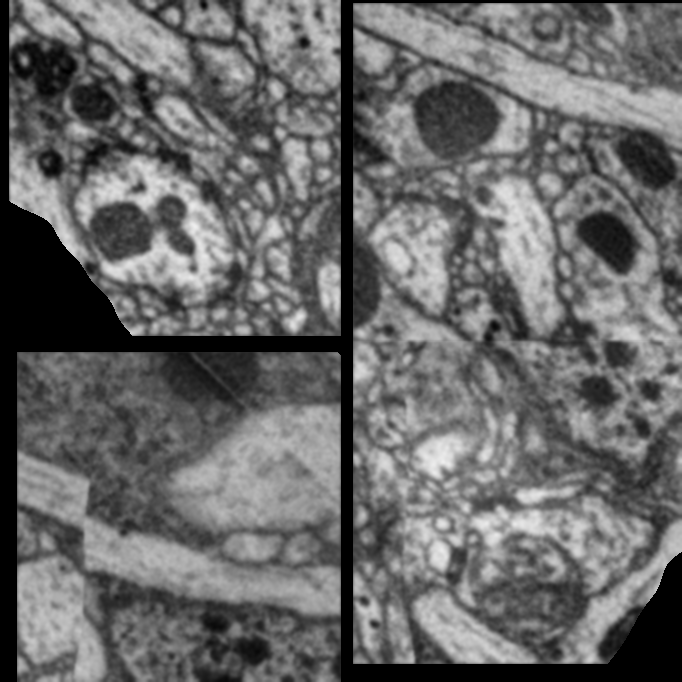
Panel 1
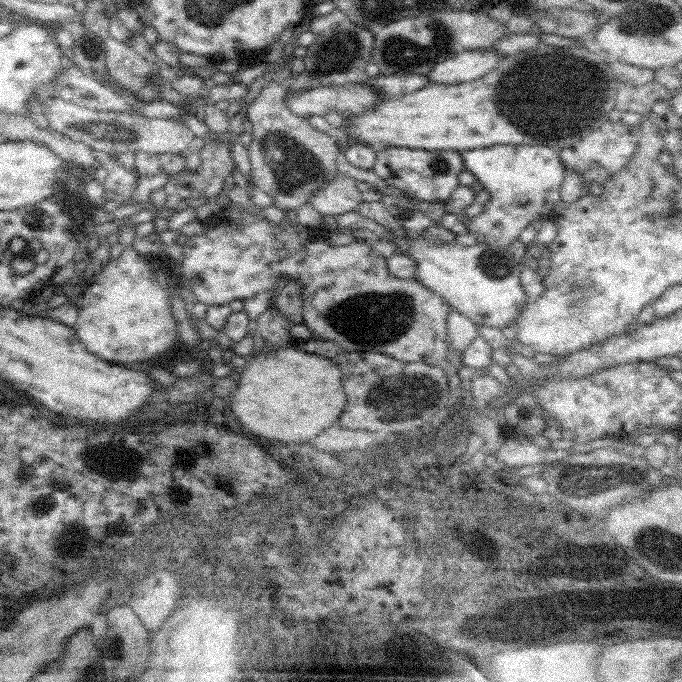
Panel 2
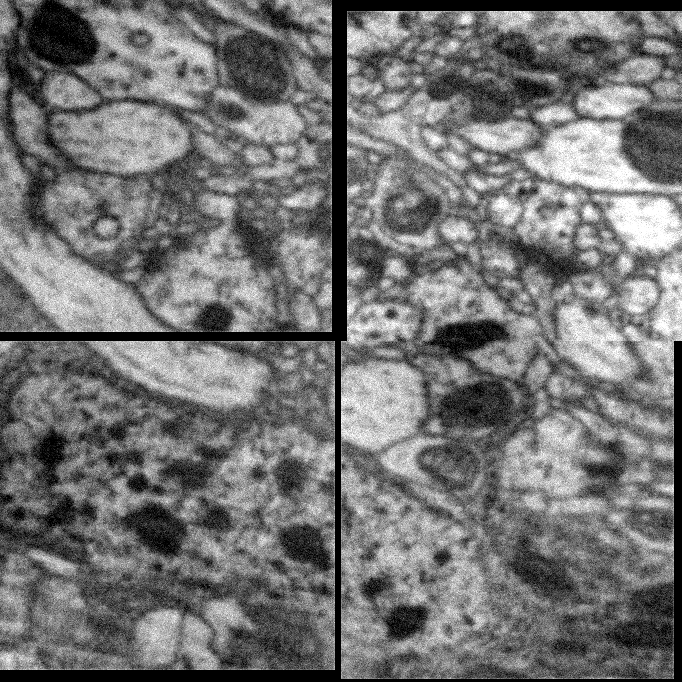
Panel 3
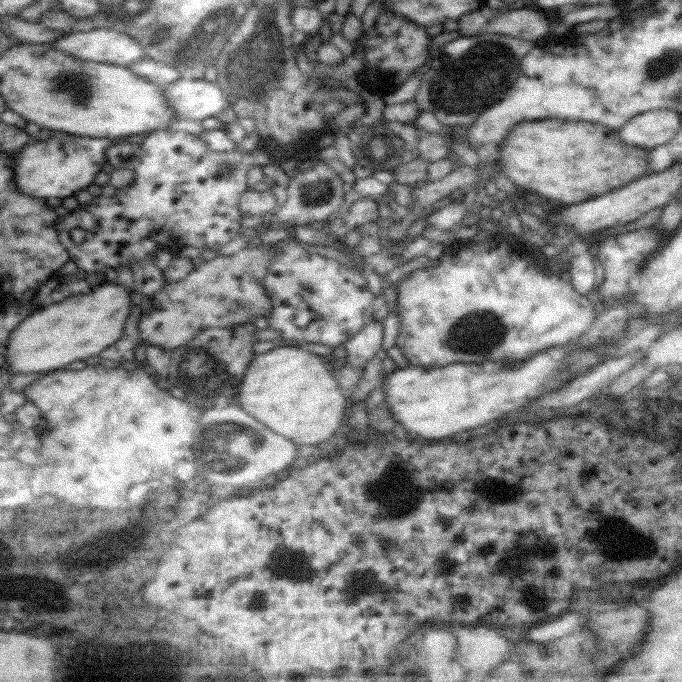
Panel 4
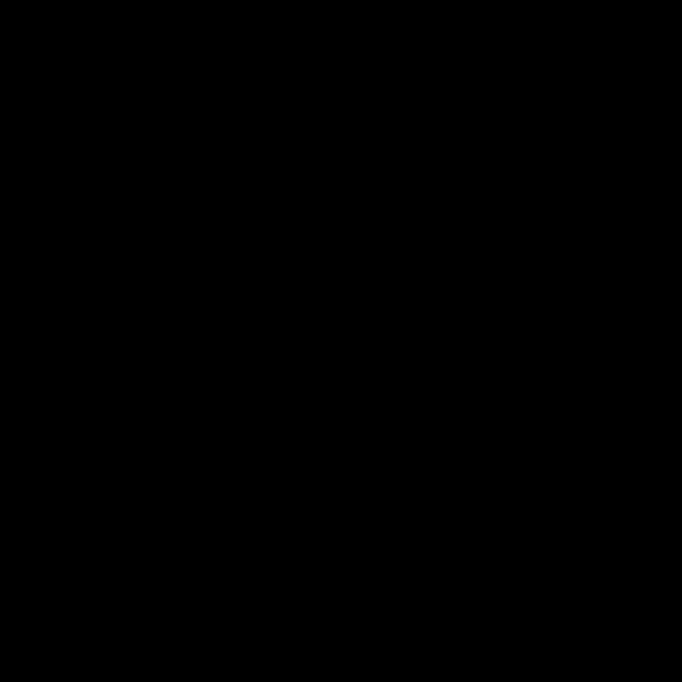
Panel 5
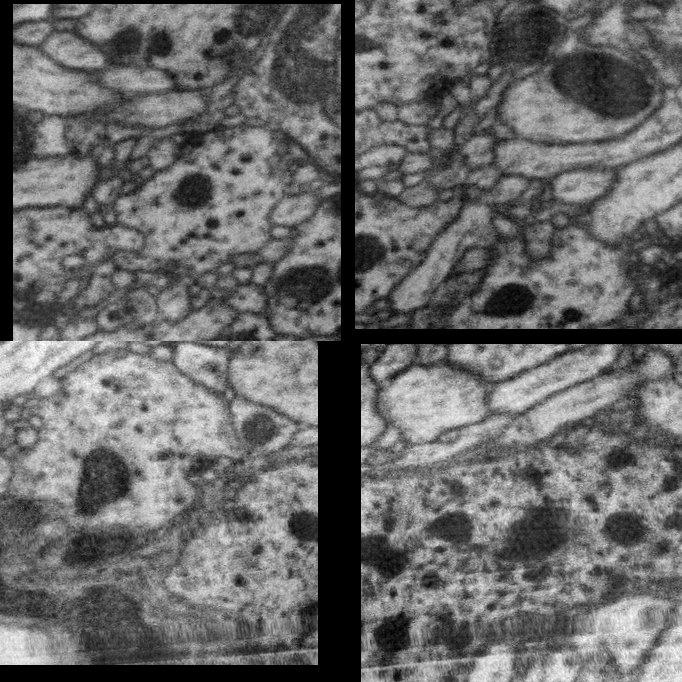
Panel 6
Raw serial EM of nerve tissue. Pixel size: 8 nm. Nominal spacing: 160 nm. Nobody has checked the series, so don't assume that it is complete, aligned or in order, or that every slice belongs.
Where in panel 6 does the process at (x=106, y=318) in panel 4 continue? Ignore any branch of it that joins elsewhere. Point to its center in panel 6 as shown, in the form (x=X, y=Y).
(x=13, y=368)

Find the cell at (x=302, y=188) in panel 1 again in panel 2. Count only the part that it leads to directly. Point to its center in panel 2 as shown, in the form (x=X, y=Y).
(x=73, y=85)

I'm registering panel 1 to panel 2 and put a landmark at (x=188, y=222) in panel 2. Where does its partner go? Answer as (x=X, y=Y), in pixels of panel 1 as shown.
(x=333, y=85)

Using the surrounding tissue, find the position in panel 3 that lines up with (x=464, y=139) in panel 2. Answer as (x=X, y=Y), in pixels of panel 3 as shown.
(x=575, y=176)

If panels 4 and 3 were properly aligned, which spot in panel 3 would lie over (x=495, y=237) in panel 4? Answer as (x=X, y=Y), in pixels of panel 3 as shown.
(x=216, y=226)

